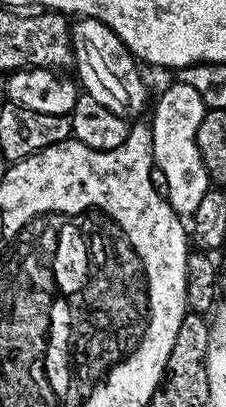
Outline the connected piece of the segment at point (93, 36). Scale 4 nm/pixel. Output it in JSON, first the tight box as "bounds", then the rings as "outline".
{"bounds":[70,18,146,120],"outline":[[[78,18],[71,25],[70,35],[74,49],[73,69],[78,70],[76,78],[81,89],[90,94],[96,102],[108,108],[109,112],[114,112],[116,116],[127,120],[137,119],[141,115],[138,113],[146,106],[146,82],[142,79],[141,72],[138,71],[139,63],[130,53],[130,49],[120,40],[120,36],[116,36],[116,32],[112,32],[109,26],[98,18]]]}

